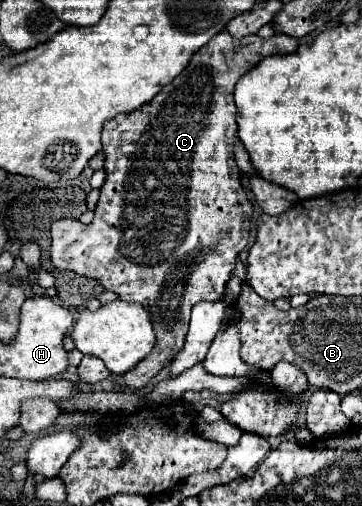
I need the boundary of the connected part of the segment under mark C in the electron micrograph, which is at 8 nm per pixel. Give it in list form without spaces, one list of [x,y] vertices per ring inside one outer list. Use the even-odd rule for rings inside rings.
[[[221,31],[219,35],[215,35],[207,45],[203,45],[203,49],[199,49],[193,59],[189,61],[189,65],[183,69],[183,73],[179,77],[175,77],[169,85],[165,85],[147,105],[141,105],[137,111],[133,113],[123,113],[119,117],[113,117],[111,121],[103,123],[103,133],[101,133],[101,143],[103,143],[103,153],[105,153],[105,183],[101,187],[101,197],[95,209],[95,217],[89,225],[85,227],[77,227],[77,221],[71,219],[61,219],[55,221],[51,225],[51,261],[55,267],[59,269],[69,269],[77,275],[89,277],[89,279],[97,279],[103,289],[115,291],[119,295],[119,299],[123,301],[135,301],[139,305],[143,305],[149,315],[151,315],[151,323],[155,329],[155,349],[153,353],[147,355],[147,361],[139,361],[139,365],[135,365],[135,369],[129,369],[125,375],[115,379],[117,387],[125,387],[125,389],[143,389],[163,367],[167,367],[175,355],[183,349],[183,341],[187,335],[187,325],[189,325],[189,317],[191,317],[191,309],[199,303],[199,301],[219,301],[225,293],[225,285],[235,269],[235,259],[241,253],[241,249],[245,249],[247,241],[249,241],[249,231],[251,231],[251,215],[253,215],[253,205],[247,199],[247,193],[241,185],[241,177],[237,171],[237,163],[233,159],[233,137],[237,137],[237,123],[235,123],[235,101],[233,101],[233,87],[235,83],[251,69],[255,67],[259,61],[263,61],[263,57],[269,55],[289,55],[297,49],[297,39],[289,37],[289,35],[273,35],[271,39],[261,39],[257,35],[249,35],[243,39],[235,39],[231,37],[227,31]]]

